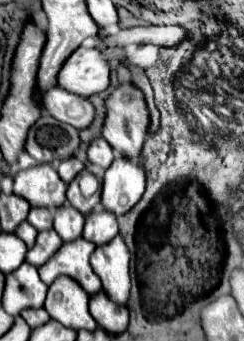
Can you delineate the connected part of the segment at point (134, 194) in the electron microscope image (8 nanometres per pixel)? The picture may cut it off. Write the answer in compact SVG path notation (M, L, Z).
M117 156L113 164L105 170L101 204L107 210L121 216L141 200L143 192L145 192L145 170L137 162L125 156Z

